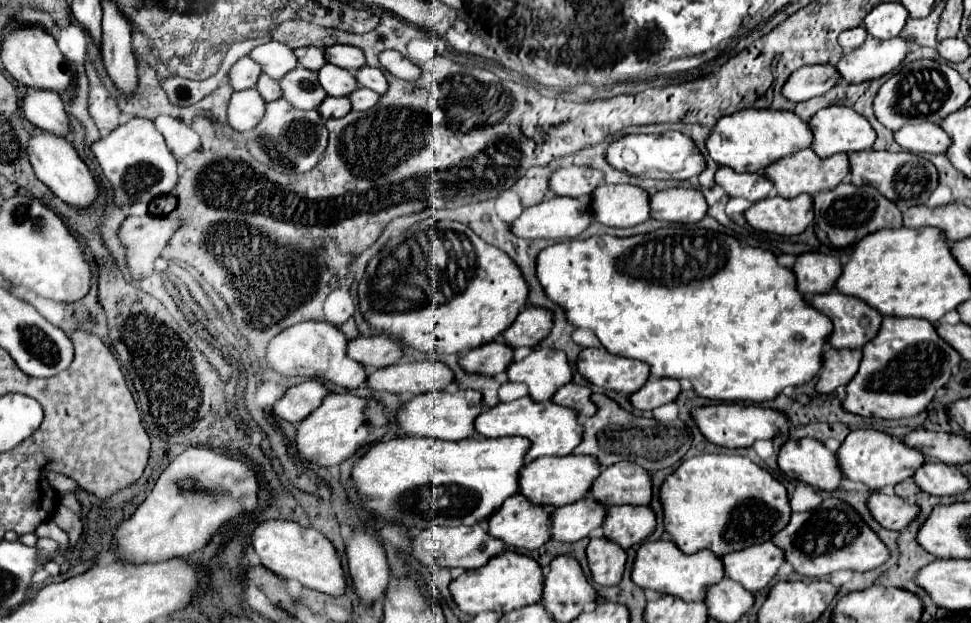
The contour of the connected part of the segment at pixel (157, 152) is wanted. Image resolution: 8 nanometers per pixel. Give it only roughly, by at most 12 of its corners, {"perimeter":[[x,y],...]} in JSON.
{"perimeter":[[147,118],[91,150],[119,206],[169,194],[177,160]]}

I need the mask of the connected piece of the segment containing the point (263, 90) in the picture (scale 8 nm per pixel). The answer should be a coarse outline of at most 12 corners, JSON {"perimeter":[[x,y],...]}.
{"perimeter":[[267,74],[259,76],[255,88],[265,102],[279,100],[283,90]]}

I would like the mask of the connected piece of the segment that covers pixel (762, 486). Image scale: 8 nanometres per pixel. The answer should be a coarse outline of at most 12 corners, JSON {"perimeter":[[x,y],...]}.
{"perimeter":[[745,456],[685,460],[661,486],[685,554],[763,544],[787,490]]}

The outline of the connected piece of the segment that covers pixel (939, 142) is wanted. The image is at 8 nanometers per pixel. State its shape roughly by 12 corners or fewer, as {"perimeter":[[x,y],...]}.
{"perimeter":[[907,124],[895,132],[901,148],[945,154],[951,138],[939,124]]}

